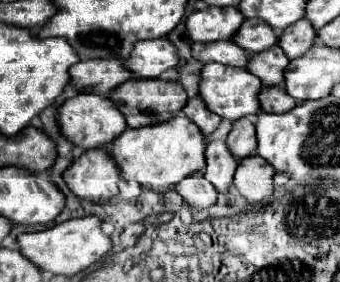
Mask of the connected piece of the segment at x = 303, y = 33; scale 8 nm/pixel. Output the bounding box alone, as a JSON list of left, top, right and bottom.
[279,17,317,59]

